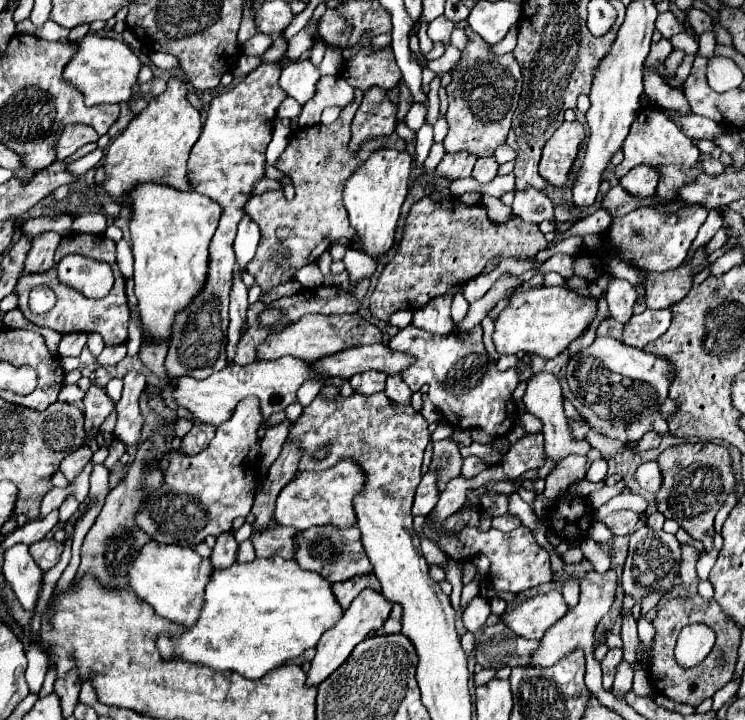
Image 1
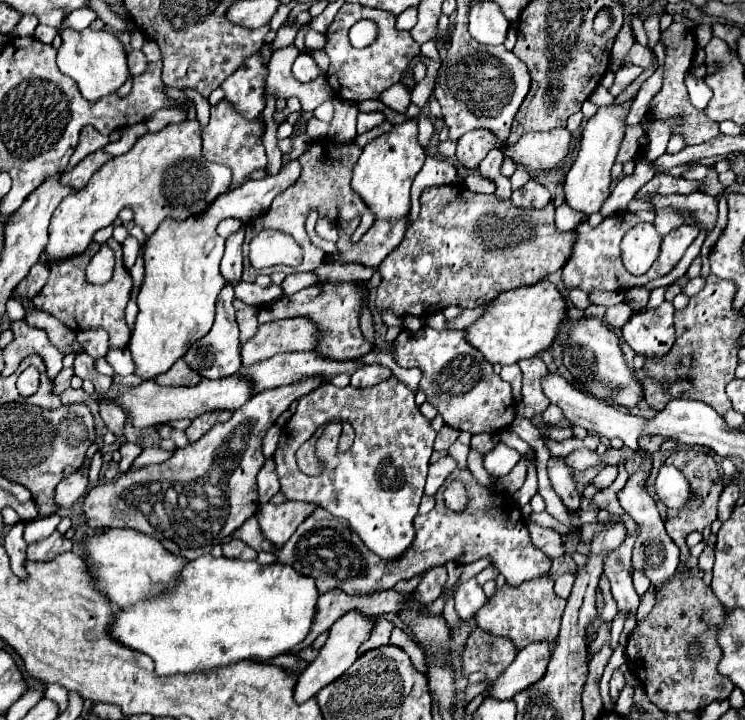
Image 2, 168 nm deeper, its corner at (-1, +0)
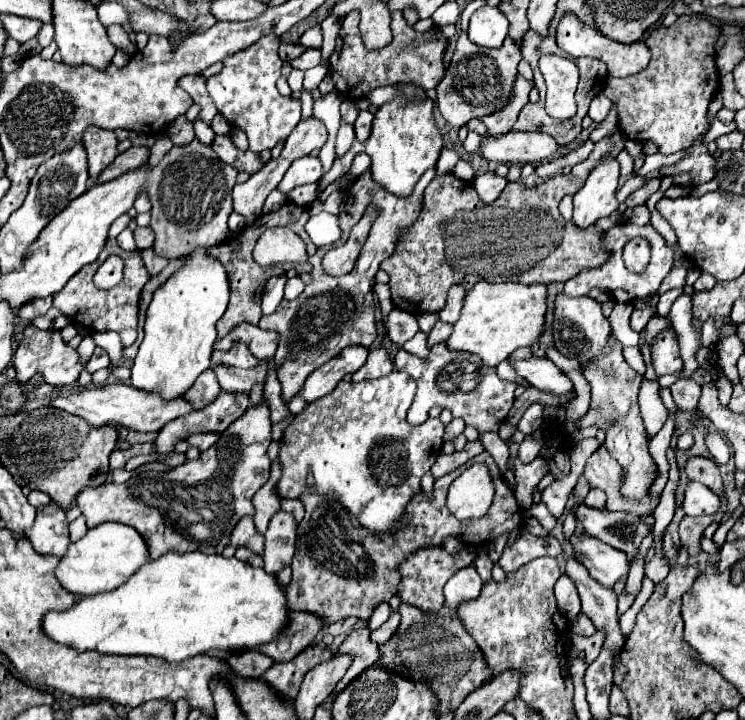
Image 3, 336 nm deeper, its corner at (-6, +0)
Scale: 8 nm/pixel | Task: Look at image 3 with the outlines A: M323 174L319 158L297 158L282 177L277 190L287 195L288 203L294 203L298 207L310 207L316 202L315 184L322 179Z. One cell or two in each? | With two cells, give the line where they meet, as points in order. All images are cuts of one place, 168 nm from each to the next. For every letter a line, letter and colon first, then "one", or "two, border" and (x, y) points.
A: two, border (314, 184), (310, 182), (298, 185), (287, 195)

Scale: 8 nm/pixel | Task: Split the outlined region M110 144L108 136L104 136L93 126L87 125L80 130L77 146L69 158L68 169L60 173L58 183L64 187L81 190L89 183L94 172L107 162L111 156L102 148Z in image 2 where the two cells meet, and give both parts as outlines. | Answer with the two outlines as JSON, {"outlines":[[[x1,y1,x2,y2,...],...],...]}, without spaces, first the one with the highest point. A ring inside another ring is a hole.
{"outlines":[[[93,126,83,127,80,130,78,144,74,148,73,155,69,158,68,169,74,168,81,163,81,160,85,159,85,156,104,148,106,144,110,144,108,136,104,136]],[[102,149,92,152,92,154,85,156,85,159,81,160,81,163,74,168,66,169,65,172,60,173,58,183,61,183,64,187,74,188,75,191,81,190,89,183,94,172,99,171,99,168,110,158,110,154]]]}

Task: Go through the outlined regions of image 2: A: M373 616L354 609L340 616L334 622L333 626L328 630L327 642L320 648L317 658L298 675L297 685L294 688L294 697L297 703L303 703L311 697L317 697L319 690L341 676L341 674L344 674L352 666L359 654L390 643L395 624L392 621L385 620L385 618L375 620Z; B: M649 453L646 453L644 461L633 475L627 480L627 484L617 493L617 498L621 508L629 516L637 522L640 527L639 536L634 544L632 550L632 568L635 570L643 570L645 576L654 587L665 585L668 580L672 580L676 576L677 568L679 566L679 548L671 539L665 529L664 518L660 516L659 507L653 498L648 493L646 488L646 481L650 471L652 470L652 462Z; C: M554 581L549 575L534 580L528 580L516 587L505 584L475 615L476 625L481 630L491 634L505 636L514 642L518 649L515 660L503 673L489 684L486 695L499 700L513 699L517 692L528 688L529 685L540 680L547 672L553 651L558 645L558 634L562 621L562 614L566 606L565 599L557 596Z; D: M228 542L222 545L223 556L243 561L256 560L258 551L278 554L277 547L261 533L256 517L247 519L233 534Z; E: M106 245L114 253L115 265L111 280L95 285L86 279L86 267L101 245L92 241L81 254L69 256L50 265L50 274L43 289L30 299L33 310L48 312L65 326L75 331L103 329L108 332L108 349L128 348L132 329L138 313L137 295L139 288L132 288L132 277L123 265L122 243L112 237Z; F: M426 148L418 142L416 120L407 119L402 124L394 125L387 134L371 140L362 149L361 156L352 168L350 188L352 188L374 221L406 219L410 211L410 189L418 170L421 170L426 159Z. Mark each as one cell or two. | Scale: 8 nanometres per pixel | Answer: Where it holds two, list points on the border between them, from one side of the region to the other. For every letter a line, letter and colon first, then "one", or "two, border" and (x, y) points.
A: two, border (376, 620), (370, 635), (359, 647), (359, 653)
B: one
C: two, border (557, 639), (533, 641), (518, 651)
D: two, border (232, 538), (237, 537), (241, 539), (257, 551)
E: two, border (133, 288), (125, 307), (125, 321), (131, 329)
F: one

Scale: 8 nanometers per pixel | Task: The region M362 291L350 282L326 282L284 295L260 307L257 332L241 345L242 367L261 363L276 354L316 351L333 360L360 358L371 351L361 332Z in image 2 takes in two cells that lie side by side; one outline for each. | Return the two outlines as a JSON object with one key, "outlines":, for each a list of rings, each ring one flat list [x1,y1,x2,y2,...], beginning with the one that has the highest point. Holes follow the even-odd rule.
{"outlines":[[[326,282,309,286,293,294,284,295,271,304,260,307,258,323,266,324,284,318,296,316,312,319,321,331,322,338,316,352,333,360,360,358,371,351,370,342,366,341,361,332,359,316,362,308,362,291,350,282]],[[302,316,260,324,252,338,241,345,242,367,261,363,276,354,316,351,322,333,312,319]]]}

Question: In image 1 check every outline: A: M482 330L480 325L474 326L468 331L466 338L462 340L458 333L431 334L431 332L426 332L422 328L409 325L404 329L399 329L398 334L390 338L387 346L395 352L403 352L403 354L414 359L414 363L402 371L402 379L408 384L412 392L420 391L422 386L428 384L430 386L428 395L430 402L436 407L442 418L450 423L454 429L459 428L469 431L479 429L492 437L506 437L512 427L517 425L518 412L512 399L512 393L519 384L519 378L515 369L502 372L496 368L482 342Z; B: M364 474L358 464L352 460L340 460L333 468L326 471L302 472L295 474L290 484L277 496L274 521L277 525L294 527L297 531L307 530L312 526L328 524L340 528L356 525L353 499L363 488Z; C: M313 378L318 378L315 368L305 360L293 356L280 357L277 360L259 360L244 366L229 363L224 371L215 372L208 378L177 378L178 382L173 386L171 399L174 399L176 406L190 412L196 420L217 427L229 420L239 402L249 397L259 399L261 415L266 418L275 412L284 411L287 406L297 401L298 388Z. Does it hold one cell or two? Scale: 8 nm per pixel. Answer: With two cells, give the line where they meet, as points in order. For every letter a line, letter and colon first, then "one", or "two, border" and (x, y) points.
A: one
B: one
C: one

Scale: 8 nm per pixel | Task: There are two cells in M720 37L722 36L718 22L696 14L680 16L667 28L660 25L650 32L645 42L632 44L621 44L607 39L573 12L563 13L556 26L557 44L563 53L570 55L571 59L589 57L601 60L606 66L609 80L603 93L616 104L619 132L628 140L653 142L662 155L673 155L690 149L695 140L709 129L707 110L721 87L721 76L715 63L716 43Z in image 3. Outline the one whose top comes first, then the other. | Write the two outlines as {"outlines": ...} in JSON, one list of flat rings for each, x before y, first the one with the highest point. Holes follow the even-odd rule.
{"outlines":[[[566,12,559,17,556,26,557,44,563,53,570,55,571,59,589,57,601,60,607,68,608,77,621,78,632,76,644,70,650,61,651,53,646,43,643,41,633,42,632,44,621,44,607,39,601,32,597,32,595,27,584,23,577,14]],[[696,14,680,16,673,25,667,28,660,25,650,32,645,41,651,53,648,66,632,76,609,77,603,91,616,104,618,129,626,139,642,143,653,142,662,155,673,155,690,149,695,140,707,132,707,110,721,87,721,76,715,63,716,43,720,37,718,22]]]}

